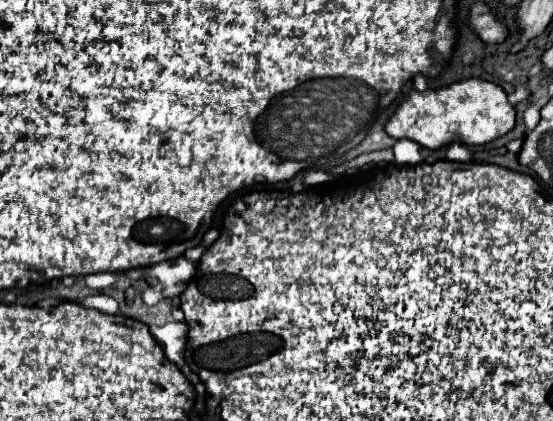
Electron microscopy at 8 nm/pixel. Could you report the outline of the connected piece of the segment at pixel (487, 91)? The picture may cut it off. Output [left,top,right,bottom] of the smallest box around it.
[386,79,516,149]

